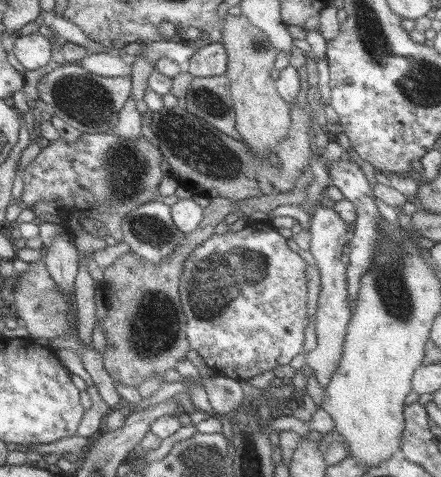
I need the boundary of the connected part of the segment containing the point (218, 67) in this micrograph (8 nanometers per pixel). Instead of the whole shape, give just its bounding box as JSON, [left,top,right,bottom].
[187,43,227,78]

